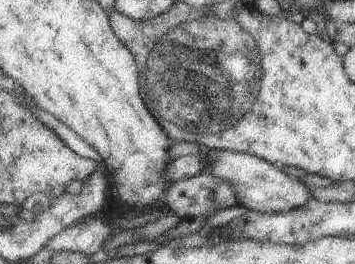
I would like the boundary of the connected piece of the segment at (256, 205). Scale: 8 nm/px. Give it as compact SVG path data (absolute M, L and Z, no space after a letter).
M201 147L201 152L212 159L209 172L234 185L236 194L243 205L249 210L260 212L288 212L304 206L314 197L309 186L301 178L287 175L278 164L268 159L245 152L232 152L231 150L207 149Z

